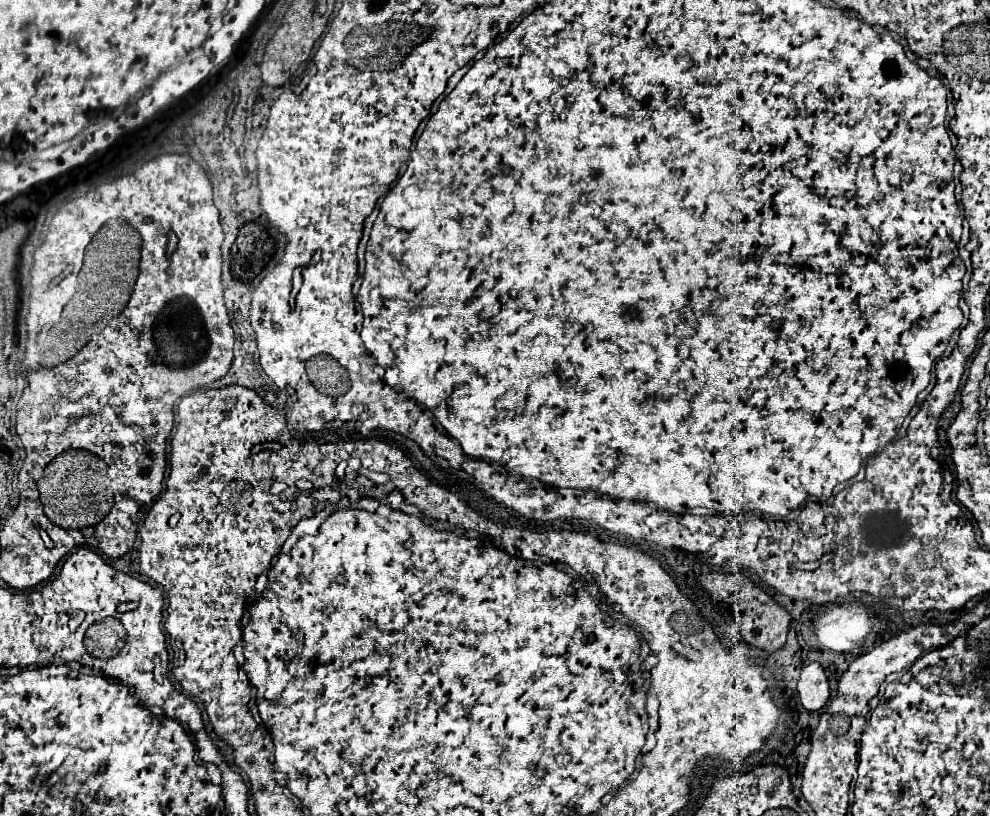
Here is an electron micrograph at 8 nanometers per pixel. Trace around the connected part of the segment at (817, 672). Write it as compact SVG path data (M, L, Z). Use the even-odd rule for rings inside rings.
M808 664L802 668L798 680L800 702L806 710L820 710L830 698L830 682L820 664Z

